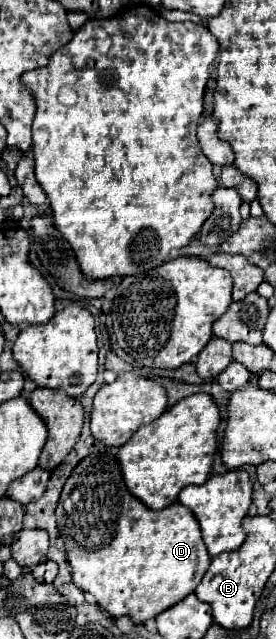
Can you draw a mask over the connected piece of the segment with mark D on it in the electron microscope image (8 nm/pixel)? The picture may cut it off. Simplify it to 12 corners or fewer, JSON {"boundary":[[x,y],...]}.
{"boundary":[[113,451],[57,509],[73,583],[135,623],[209,567],[189,507],[153,511]]}

